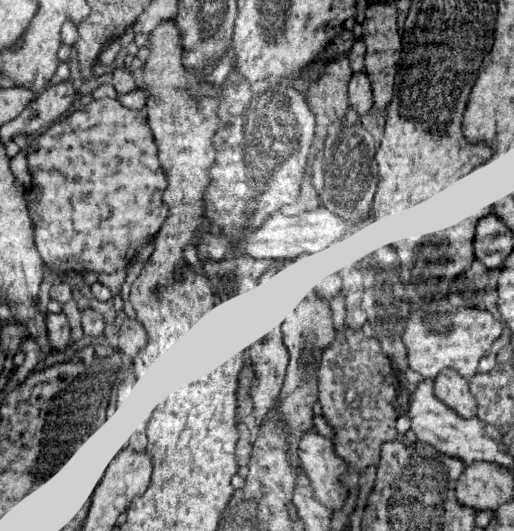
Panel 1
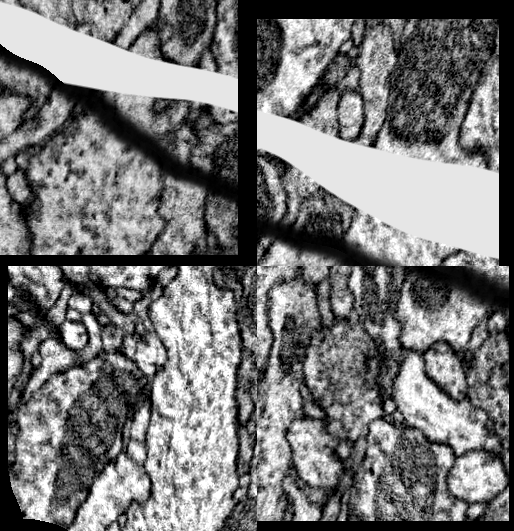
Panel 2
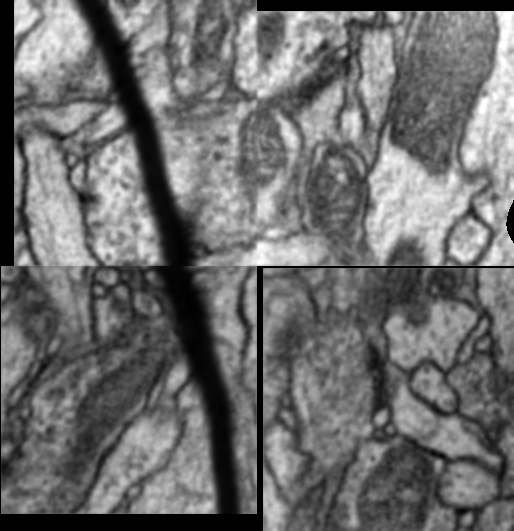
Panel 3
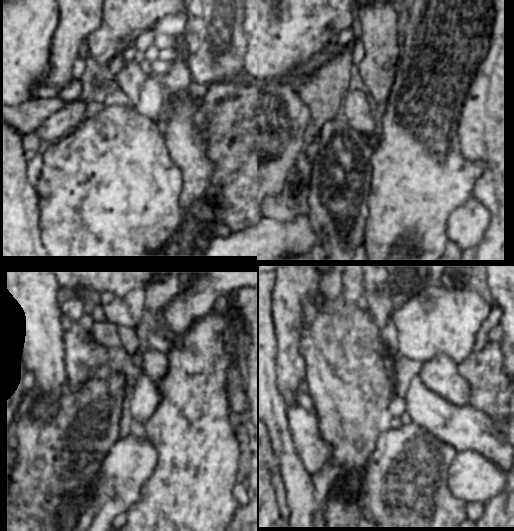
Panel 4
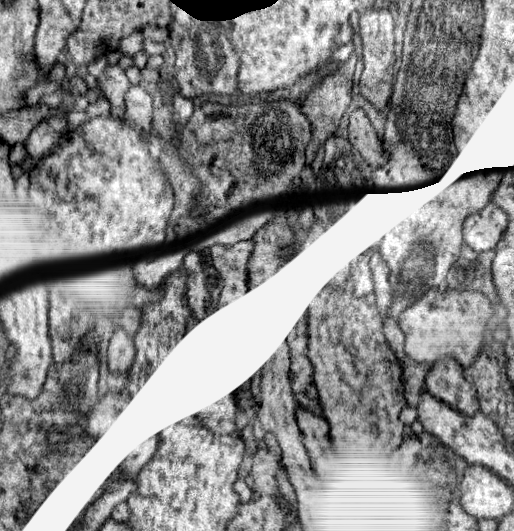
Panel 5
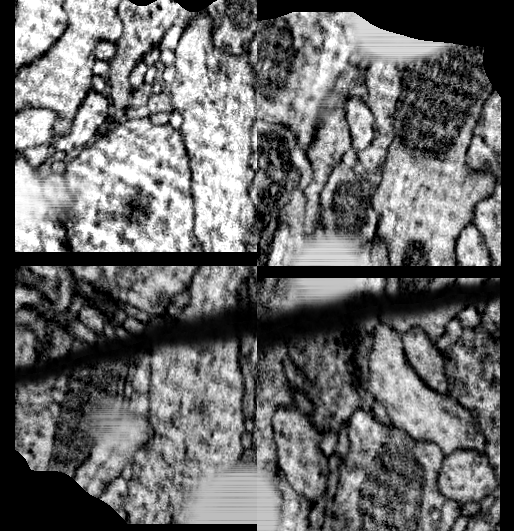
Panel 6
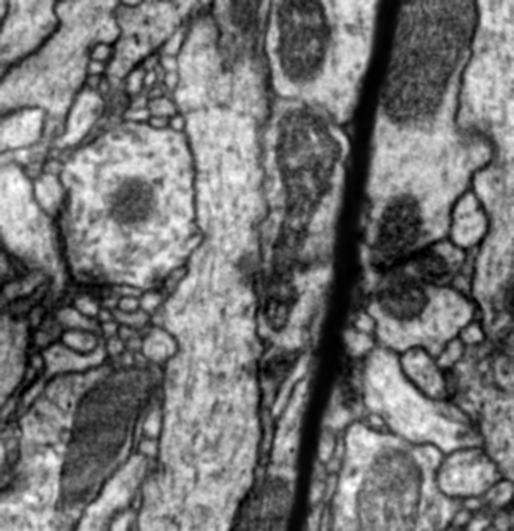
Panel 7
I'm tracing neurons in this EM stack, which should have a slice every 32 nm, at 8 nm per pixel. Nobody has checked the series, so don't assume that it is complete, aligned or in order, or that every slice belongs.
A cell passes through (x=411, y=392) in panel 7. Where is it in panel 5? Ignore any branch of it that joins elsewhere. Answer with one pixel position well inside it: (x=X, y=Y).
(x=480, y=441)

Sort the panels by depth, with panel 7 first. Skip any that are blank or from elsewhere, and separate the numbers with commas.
7, 6, 2, 1, 3, 4, 5

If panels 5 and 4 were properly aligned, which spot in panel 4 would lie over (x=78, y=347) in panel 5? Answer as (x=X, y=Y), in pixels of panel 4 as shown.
(x=96, y=382)

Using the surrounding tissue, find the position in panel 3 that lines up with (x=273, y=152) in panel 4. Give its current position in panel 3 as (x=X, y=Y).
(x=262, y=173)

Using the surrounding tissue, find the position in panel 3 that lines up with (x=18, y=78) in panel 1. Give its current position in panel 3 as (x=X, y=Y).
(x=81, y=90)

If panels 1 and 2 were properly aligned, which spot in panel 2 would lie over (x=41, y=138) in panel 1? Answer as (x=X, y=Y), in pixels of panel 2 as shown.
(x=40, y=152)

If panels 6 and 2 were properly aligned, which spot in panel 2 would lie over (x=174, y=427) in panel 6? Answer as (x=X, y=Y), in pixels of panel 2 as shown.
(x=167, y=483)

